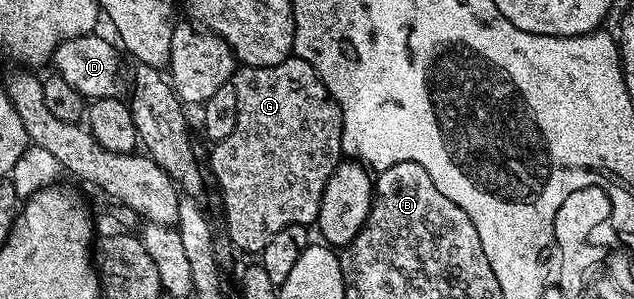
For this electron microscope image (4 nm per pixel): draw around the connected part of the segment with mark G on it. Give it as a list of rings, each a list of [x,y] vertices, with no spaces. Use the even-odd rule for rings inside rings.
[[[294,56],[286,58],[281,64],[272,66],[244,66],[240,65],[233,75],[233,85],[237,92],[237,125],[233,127],[233,132],[225,136],[225,140],[214,143],[211,154],[211,170],[215,173],[215,182],[223,189],[223,214],[227,217],[227,227],[225,233],[231,239],[231,245],[236,251],[244,250],[247,254],[258,255],[269,244],[269,240],[281,228],[286,226],[310,227],[319,221],[319,209],[321,208],[321,196],[325,192],[325,184],[329,176],[339,166],[344,157],[341,148],[341,136],[343,135],[343,113],[339,110],[339,105],[333,100],[333,96],[327,90],[320,78],[319,73],[313,69],[305,60]]]

